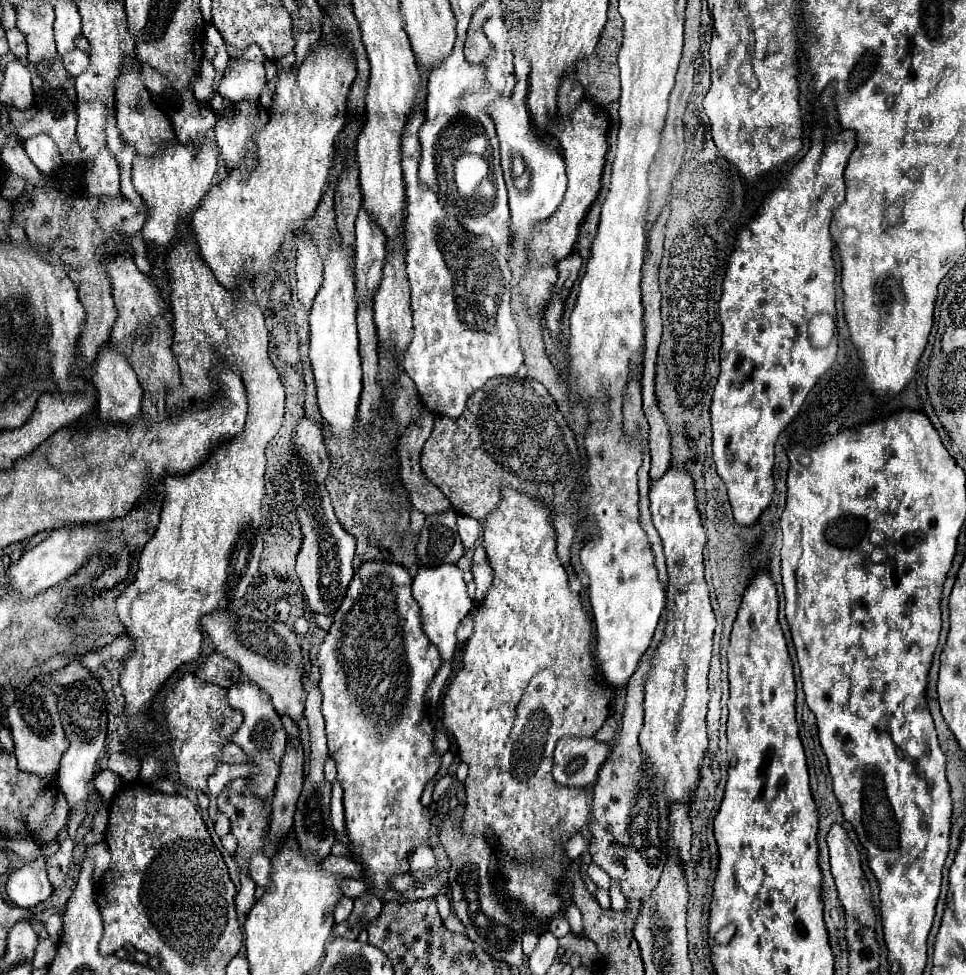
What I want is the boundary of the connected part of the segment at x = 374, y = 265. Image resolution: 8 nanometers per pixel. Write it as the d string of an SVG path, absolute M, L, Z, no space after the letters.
M361 208L357 216L357 242L355 242L355 282L357 282L357 306L365 300L373 300L381 282L381 270L385 264L385 234L373 222L373 218Z

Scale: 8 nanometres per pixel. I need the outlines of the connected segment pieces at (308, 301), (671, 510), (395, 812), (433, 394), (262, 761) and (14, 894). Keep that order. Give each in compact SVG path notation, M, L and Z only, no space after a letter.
M303 236L299 240L299 252L296 259L297 298L309 311L323 280L321 278L323 260L309 236Z
M671 466L663 478L651 482L651 516L667 558L667 624L661 646L651 658L651 672L645 680L645 722L639 744L645 762L663 782L667 802L689 802L699 784L699 768L707 752L707 670L711 660L711 638L715 614L703 578L703 546L707 542L701 526L693 478L685 468Z
M385 560L363 562L353 572L347 594L333 616L329 636L317 654L329 756L337 764L337 780L343 788L345 832L355 846L365 876L373 882L371 892L379 900L383 900L383 892L391 888L391 876L409 870L411 850L429 844L431 814L429 808L421 804L421 794L441 766L441 754L433 744L435 730L425 712L425 692L441 662L439 650L427 642L421 630L419 604L411 596L411 582L409 570L401 564Z
M419 92L415 112L405 126L401 160L407 188L407 276L411 288L411 310L415 336L403 356L403 368L417 384L423 404L443 416L459 416L465 410L467 398L481 388L487 380L497 376L515 376L523 364L523 350L519 344L519 328L515 312L511 308L511 270L505 256L493 246L485 236L475 236L467 232L455 218L447 216L437 196L419 186L417 166L419 166L419 138L417 132L425 120L423 108L425 92Z
M239 682L239 684L231 686L229 694L227 694L227 702L231 708L235 708L243 714L243 724L231 736L231 742L239 744L251 756L251 762L259 766L259 774L255 778L251 778L249 786L261 800L267 800L275 790L275 782L277 782L277 776L281 770L279 762L281 762L281 756L283 756L283 750L287 744L287 734L285 734L285 728L281 726L281 718L275 712L271 698L253 682Z
M37 858L23 868L9 874L7 894L13 904L19 908L33 910L41 902L45 902L53 892L53 886L47 878L45 858Z

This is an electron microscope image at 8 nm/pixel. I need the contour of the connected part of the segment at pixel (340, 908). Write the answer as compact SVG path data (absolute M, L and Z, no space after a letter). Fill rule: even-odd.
M341 896L339 902L335 904L335 912L333 912L335 922L337 922L337 924L339 924L339 922L345 922L345 920L349 918L349 914L351 914L351 908L353 908L353 900L347 898L347 896Z

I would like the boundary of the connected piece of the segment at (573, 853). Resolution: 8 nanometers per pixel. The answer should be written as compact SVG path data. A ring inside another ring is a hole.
M579 832L567 842L566 852L571 860L578 859L588 846L588 839Z

